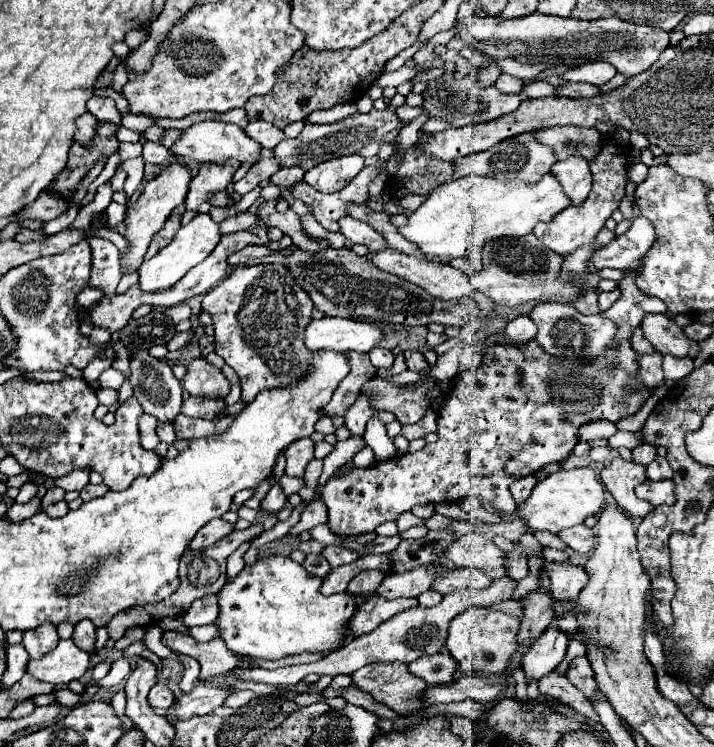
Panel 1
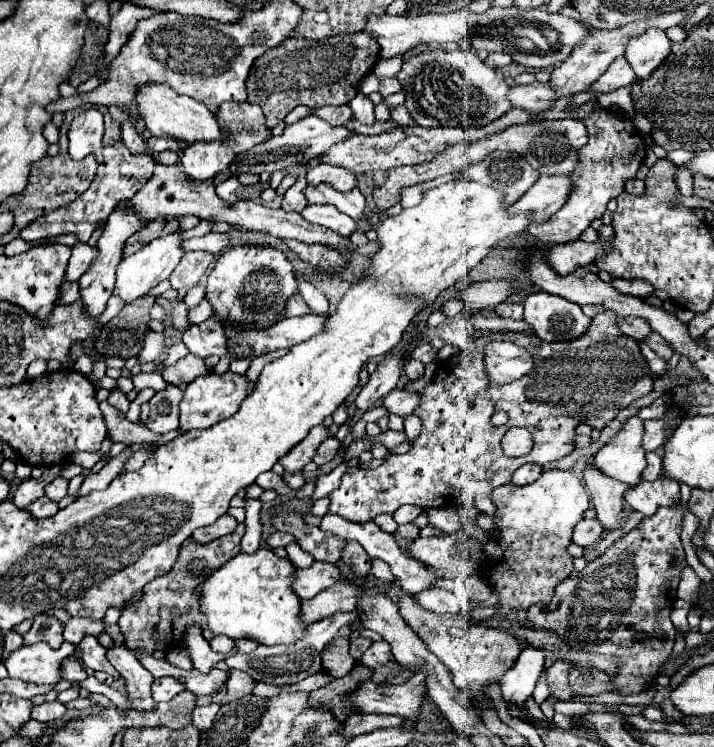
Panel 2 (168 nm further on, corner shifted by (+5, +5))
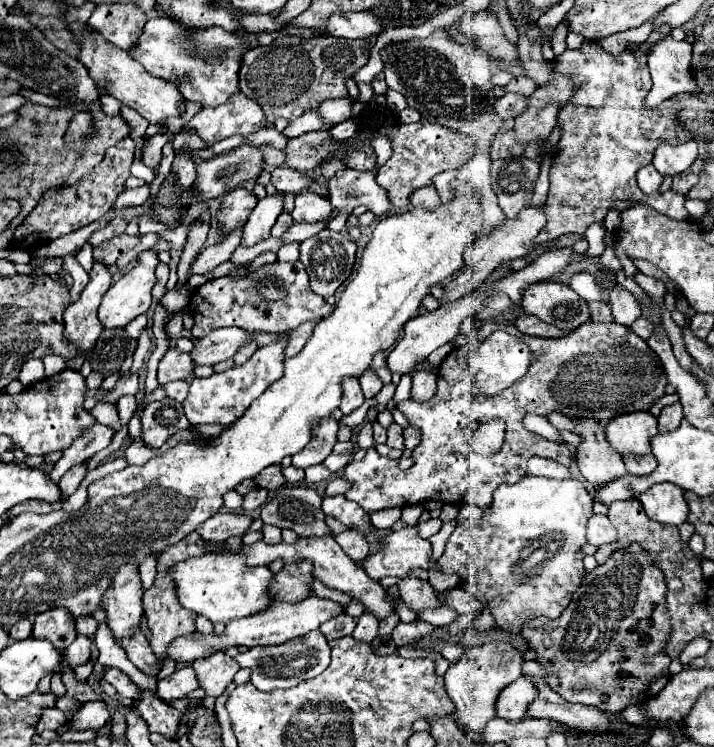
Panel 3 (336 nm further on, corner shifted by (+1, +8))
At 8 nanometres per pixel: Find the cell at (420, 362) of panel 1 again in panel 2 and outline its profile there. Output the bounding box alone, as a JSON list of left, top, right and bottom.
[404,360,424,380]

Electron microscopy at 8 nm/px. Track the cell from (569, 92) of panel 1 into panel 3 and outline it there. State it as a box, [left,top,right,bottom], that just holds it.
[496,93,528,119]

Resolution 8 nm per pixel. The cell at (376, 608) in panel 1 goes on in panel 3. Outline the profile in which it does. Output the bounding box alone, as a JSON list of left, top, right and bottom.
[236,629,330,691]

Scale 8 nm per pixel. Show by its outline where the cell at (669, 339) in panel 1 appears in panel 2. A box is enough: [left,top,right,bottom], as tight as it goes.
[618,316,650,340]

